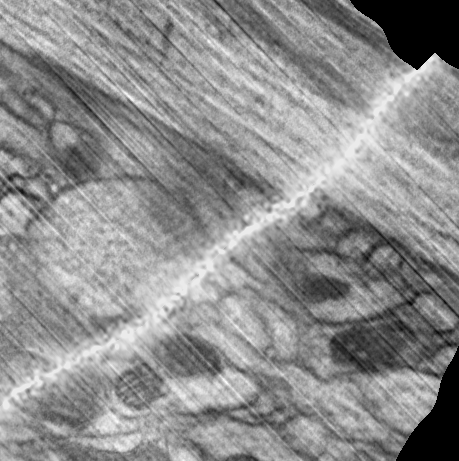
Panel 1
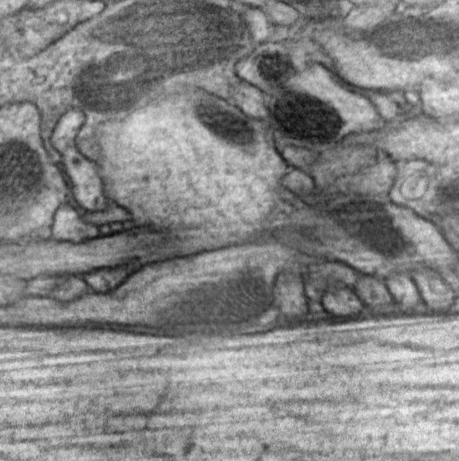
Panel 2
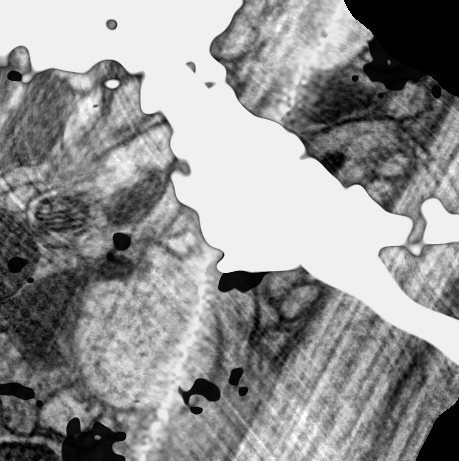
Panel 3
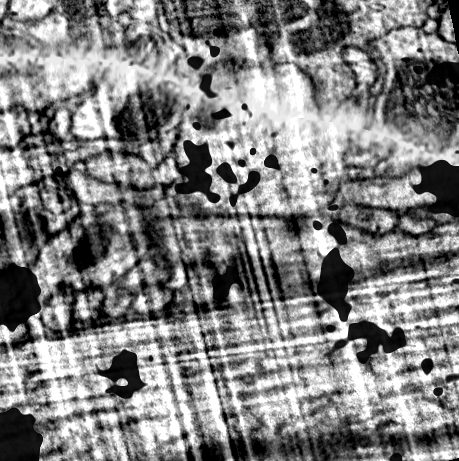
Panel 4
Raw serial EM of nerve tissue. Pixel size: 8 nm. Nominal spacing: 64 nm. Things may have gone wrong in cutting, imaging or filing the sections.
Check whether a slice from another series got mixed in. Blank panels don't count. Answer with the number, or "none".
none

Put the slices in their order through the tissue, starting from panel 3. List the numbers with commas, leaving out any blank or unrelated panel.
3, 1, 4, 2

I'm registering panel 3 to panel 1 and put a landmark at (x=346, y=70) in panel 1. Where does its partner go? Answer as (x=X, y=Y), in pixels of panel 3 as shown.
(x=420, y=404)

